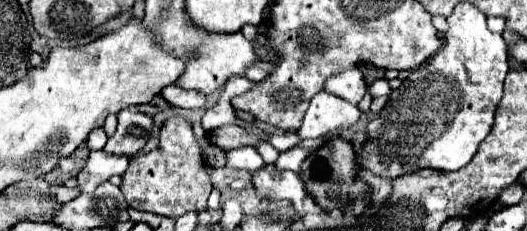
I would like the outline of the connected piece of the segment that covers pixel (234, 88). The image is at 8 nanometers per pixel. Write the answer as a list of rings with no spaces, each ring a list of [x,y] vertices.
[[[235,76],[235,78],[231,78],[231,80],[225,82],[225,86],[223,86],[223,90],[221,90],[221,96],[219,96],[219,102],[231,104],[231,98],[233,98],[233,96],[247,92],[251,86],[253,86],[251,80],[247,80],[247,78],[237,78],[237,76]]]

